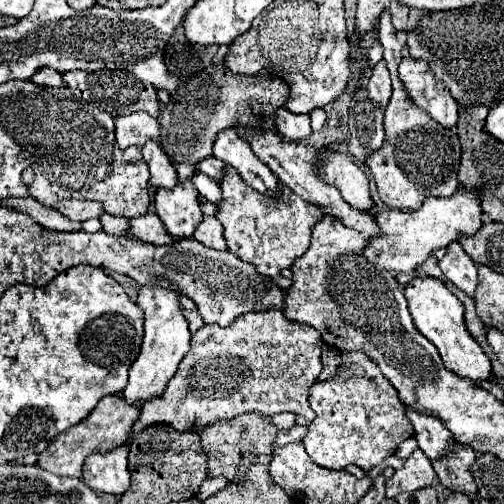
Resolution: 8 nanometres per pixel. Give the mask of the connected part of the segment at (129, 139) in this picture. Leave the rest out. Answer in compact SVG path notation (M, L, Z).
M144 112L116 116L116 142L120 148L128 148L132 144L144 146L150 138L160 138L160 124L156 118Z

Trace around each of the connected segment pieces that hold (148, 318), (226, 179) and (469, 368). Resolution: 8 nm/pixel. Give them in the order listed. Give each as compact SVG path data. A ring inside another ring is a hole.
M142 286L136 296L136 304L144 310L144 340L142 350L134 364L130 366L128 386L124 388L124 396L128 402L146 402L154 396L160 396L168 380L176 374L178 364L186 356L190 348L190 330L188 320L182 314L182 294L172 288L158 288L158 286Z
M232 166L224 168L222 180L218 180L222 200L216 204L216 218L224 226L224 238L230 252L244 262L256 266L260 274L276 278L282 268L290 268L310 246L310 230L324 214L320 208L304 202L290 188L280 184L278 196L264 196L242 182Z
M416 276L404 288L404 296L408 300L408 310L410 310L410 316L414 320L416 330L438 348L444 364L450 370L454 370L458 376L470 378L472 382L484 382L490 378L490 374L492 374L490 360L464 326L464 306L444 286L442 280L432 278L432 276L424 276L424 278Z

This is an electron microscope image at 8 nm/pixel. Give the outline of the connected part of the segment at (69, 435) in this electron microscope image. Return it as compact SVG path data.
M120 392L106 396L90 412L90 416L86 420L76 424L76 428L70 428L68 432L56 436L52 446L48 446L48 452L42 452L38 456L36 466L46 468L48 472L52 472L56 476L80 478L86 456L90 456L92 452L104 452L104 450L124 444L124 440L128 438L128 432L132 432L132 424L136 422L138 414L140 414L140 408L128 408L128 404L124 404L124 396L120 396Z

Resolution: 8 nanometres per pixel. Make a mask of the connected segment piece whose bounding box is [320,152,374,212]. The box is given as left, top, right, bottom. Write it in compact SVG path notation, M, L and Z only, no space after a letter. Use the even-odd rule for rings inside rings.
M326 152L320 160L324 182L340 190L342 198L360 212L372 212L374 200L370 196L370 184L364 170L340 152Z

